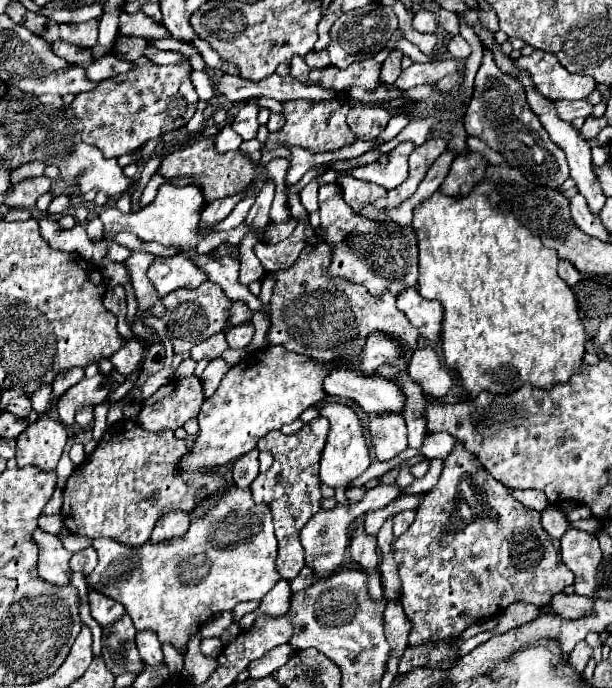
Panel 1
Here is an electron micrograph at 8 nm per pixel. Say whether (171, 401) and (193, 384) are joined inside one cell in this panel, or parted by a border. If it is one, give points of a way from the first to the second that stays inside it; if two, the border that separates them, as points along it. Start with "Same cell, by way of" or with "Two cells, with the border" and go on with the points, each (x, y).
Same cell, by way of (193, 394)

